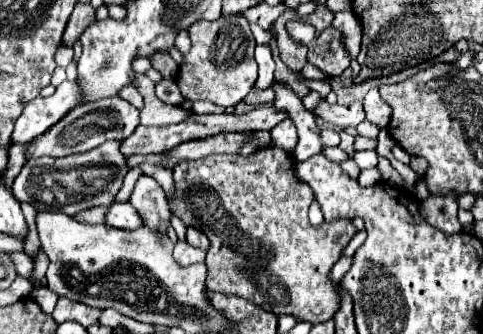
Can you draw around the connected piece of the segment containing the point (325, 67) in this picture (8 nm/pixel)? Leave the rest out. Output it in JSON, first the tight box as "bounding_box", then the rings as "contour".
{"bounding_box":[307,26,351,80],"contour":[[[335,26],[325,28],[311,44],[309,44],[309,54],[307,62],[317,66],[327,80],[339,76],[351,62],[351,56],[345,48],[343,34]]]}

